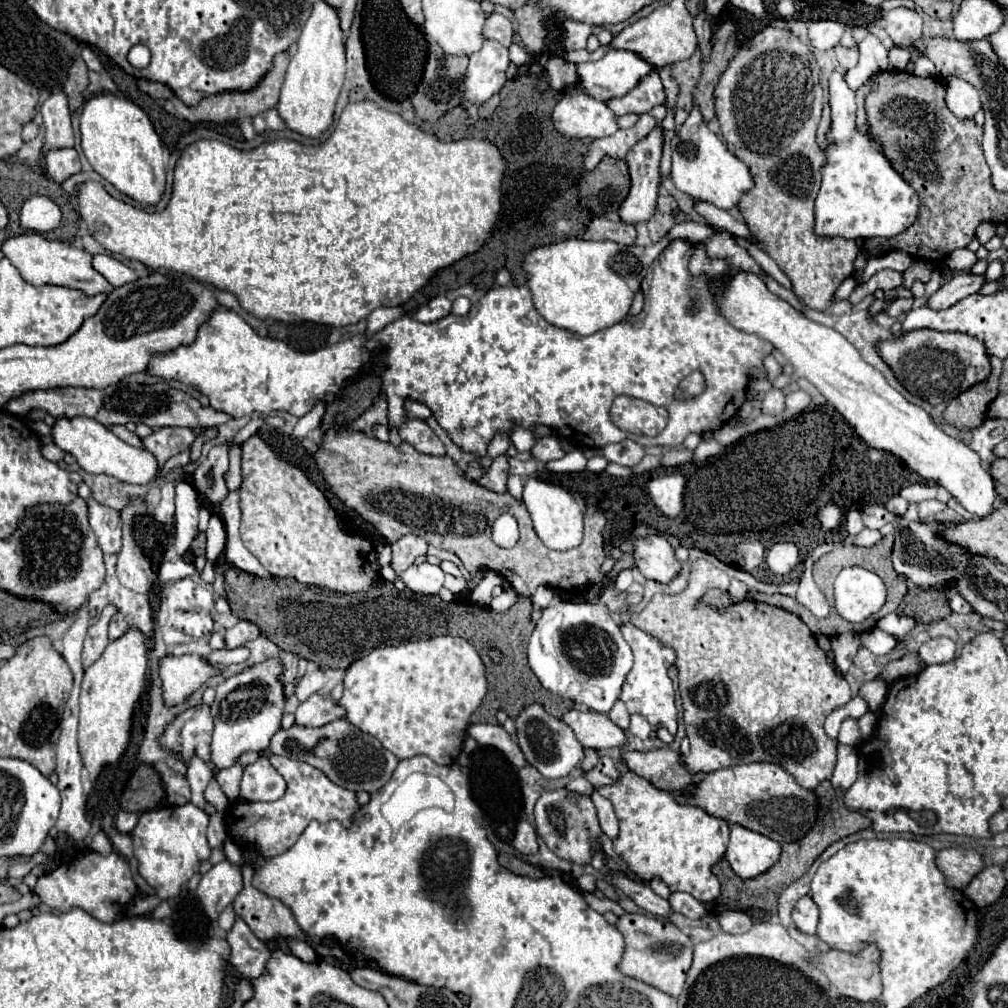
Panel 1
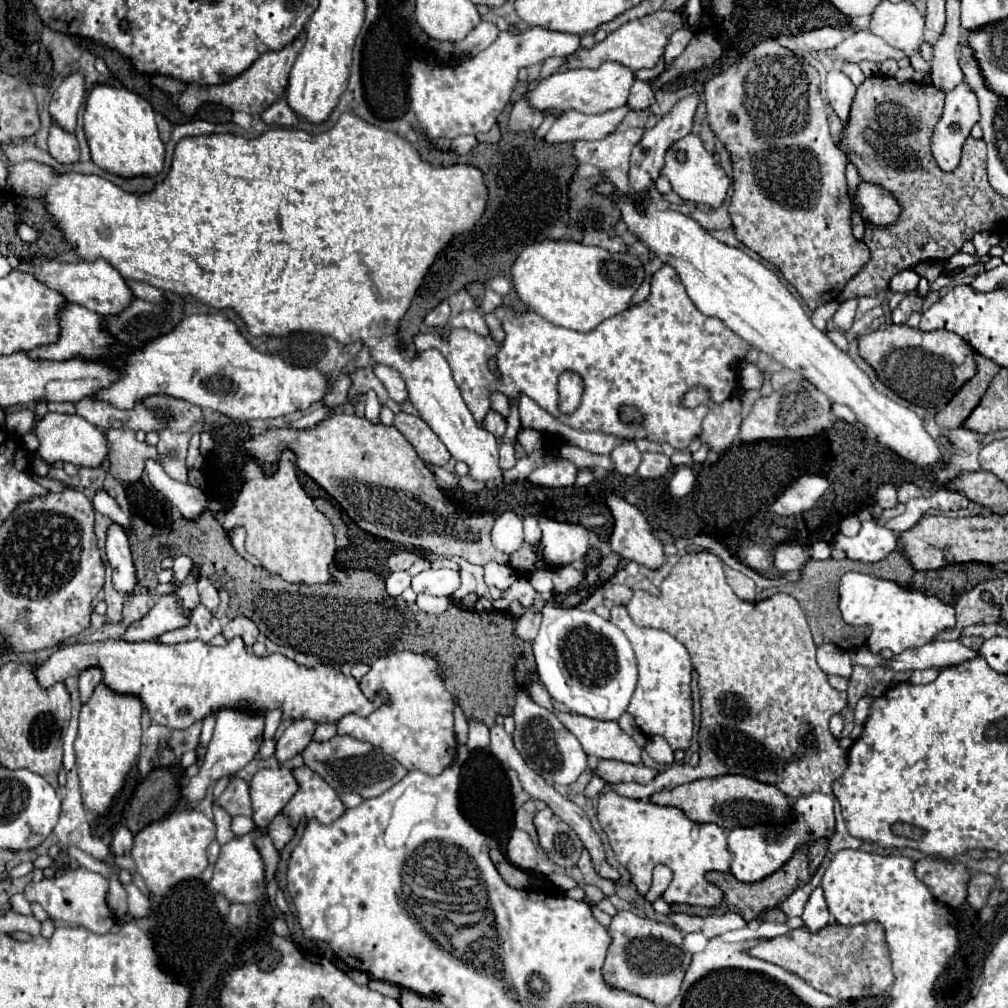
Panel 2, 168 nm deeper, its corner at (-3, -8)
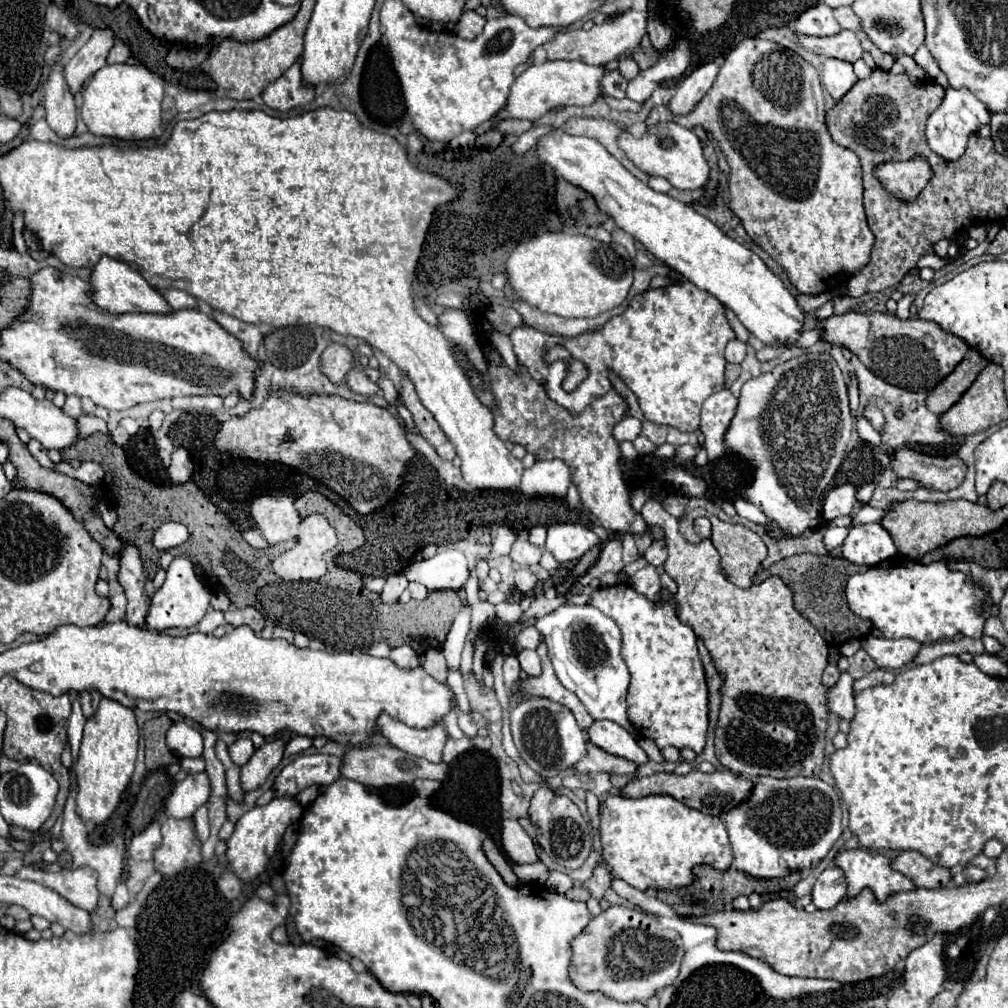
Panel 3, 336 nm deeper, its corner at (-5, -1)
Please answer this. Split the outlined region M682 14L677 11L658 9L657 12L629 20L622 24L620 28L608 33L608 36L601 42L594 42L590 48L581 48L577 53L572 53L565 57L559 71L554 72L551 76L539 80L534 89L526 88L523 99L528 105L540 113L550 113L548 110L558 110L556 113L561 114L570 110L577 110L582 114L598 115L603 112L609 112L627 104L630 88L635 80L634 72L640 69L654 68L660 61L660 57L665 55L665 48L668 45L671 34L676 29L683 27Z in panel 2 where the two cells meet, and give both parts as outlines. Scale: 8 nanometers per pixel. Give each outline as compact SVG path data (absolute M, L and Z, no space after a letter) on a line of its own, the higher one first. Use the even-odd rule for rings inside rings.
M658 9L657 12L629 20L622 24L620 28L608 33L608 36L601 42L594 42L594 46L590 48L581 48L577 53L572 53L565 57L564 62L559 71L566 71L578 68L589 68L595 70L600 67L603 62L618 62L626 68L630 68L632 72L640 69L654 68L660 61L660 57L665 55L665 48L668 45L671 34L676 29L683 27L682 14L677 11L669 11Z
M603 62L603 64L595 70L578 68L566 71L556 71L551 76L539 80L534 89L526 88L523 99L528 102L530 107L540 113L550 113L548 110L558 110L556 113L561 114L570 109L577 110L577 112L581 112L582 114L598 115L627 104L630 88L635 80L634 77L634 73L630 68L626 68L626 66L618 64L618 62Z

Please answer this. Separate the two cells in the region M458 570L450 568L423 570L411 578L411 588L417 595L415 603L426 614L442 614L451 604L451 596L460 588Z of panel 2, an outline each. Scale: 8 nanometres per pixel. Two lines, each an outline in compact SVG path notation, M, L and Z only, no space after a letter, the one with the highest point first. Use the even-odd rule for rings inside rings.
M450 568L423 570L420 574L416 574L411 578L411 588L416 595L420 593L429 596L446 597L451 596L460 588L460 574L458 570L450 570Z
M420 593L417 595L415 603L422 612L426 614L442 614L447 610L452 599L446 597L429 596L428 594Z

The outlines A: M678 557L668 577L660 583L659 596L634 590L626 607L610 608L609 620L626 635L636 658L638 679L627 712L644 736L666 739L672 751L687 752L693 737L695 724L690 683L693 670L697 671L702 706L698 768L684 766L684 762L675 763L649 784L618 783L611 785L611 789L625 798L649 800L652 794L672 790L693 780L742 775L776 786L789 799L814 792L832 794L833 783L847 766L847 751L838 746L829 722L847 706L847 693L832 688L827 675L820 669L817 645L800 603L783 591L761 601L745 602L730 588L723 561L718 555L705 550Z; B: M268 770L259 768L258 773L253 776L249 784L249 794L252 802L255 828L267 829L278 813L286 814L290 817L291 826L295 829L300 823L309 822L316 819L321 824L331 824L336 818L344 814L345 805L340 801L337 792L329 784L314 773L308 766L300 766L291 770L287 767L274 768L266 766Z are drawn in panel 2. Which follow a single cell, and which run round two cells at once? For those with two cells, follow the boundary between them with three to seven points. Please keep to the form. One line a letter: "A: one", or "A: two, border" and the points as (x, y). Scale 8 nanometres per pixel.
A: two, border (626, 607), (631, 619), (638, 626), (665, 629), (673, 635), (687, 649), (694, 669)
B: two, border (293, 770), (292, 772), (298, 787), (283, 806), (281, 812)

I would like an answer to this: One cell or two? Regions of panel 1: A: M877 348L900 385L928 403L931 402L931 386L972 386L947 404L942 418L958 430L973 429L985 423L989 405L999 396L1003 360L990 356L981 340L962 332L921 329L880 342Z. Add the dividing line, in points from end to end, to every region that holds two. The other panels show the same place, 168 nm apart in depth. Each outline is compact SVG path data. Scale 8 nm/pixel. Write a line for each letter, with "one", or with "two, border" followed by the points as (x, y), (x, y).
A: two, border (990, 356), (990, 373), (984, 380), (972, 387)

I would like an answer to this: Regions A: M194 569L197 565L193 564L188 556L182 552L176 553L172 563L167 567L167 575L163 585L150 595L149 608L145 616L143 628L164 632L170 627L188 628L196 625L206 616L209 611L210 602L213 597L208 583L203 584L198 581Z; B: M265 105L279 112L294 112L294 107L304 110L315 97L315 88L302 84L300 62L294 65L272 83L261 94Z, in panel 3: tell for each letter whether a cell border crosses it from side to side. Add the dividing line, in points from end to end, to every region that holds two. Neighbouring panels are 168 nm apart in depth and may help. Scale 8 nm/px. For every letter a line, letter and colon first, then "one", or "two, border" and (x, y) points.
A: one
B: one

